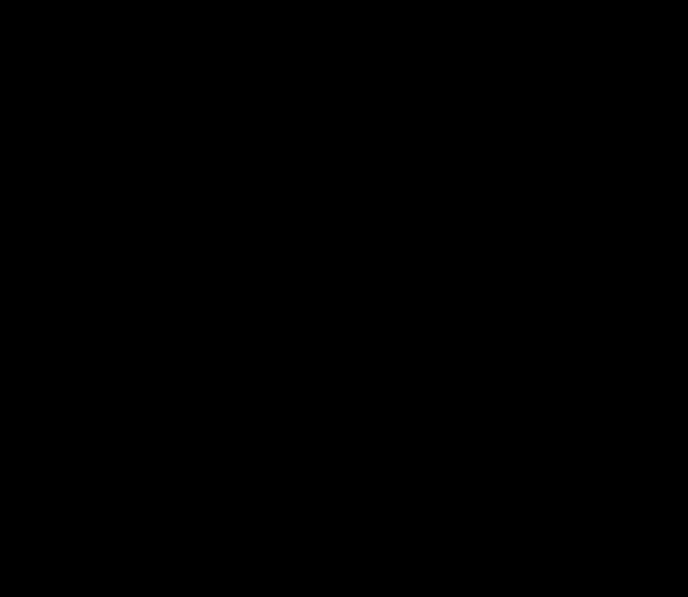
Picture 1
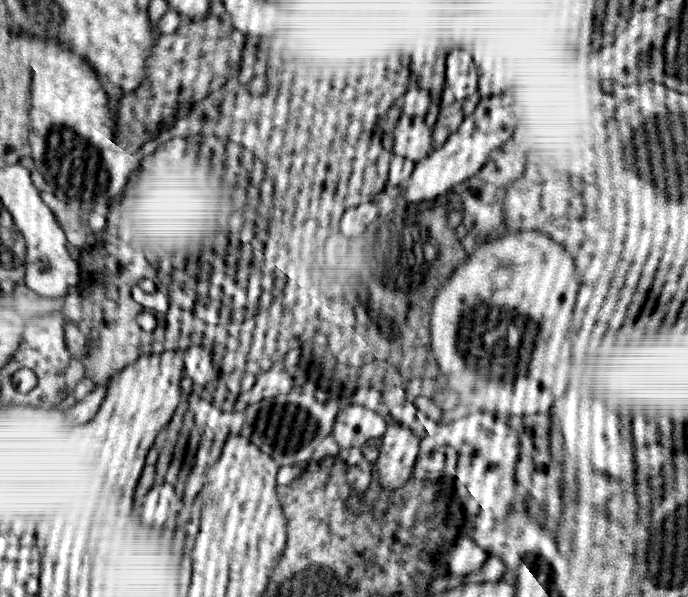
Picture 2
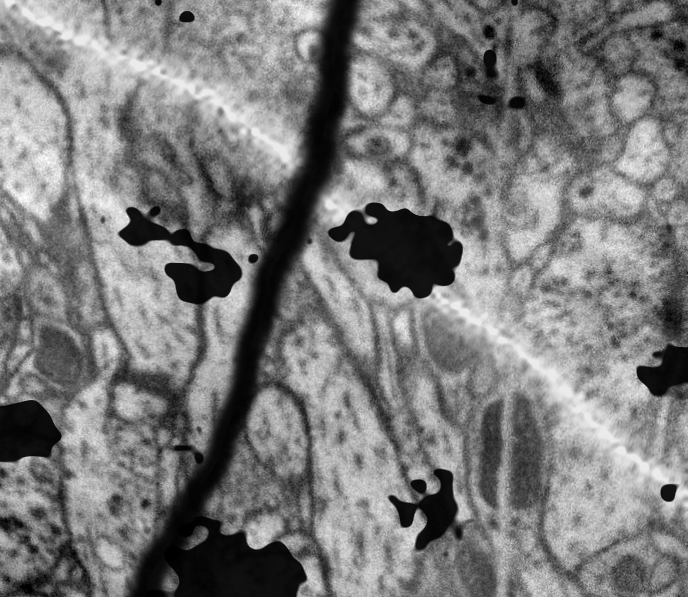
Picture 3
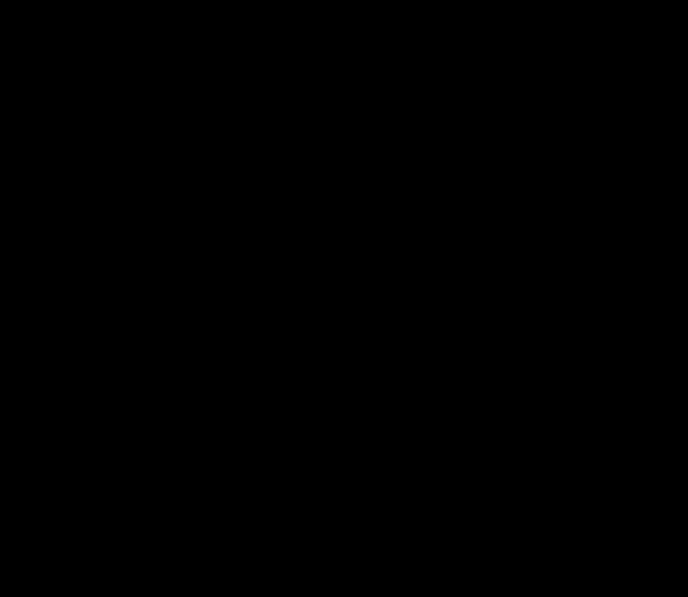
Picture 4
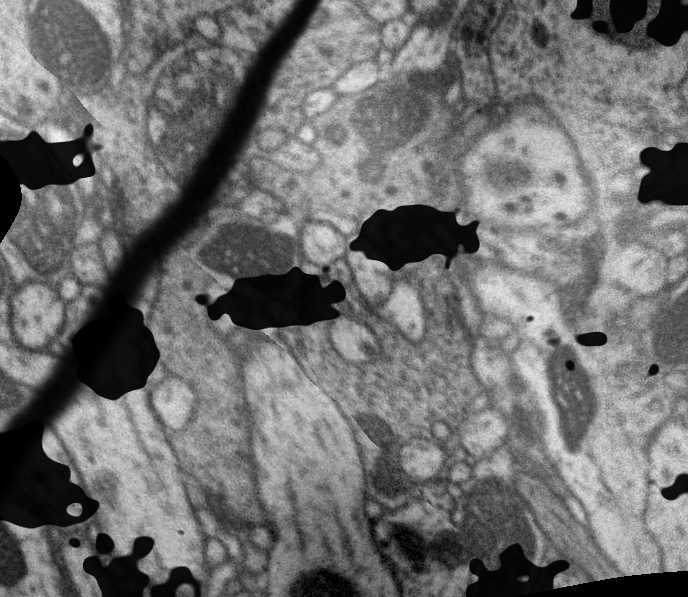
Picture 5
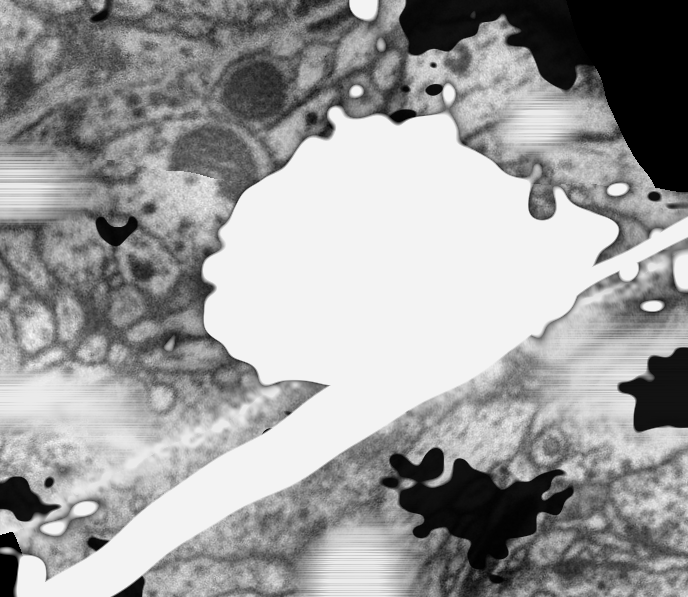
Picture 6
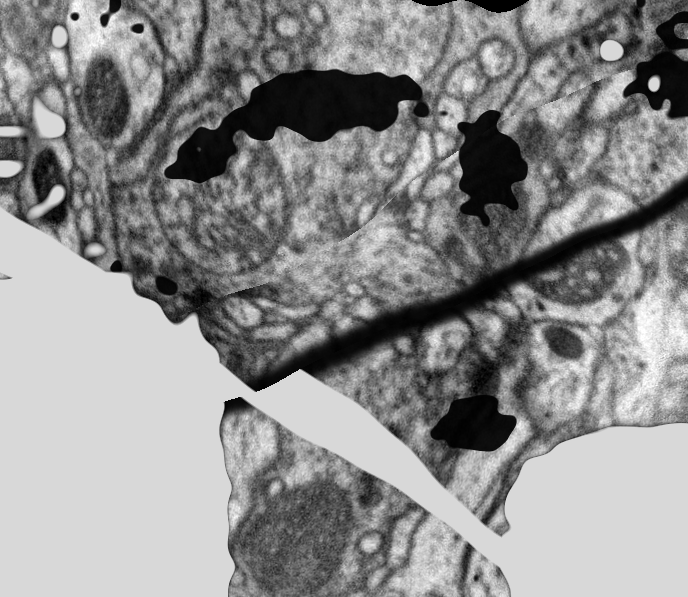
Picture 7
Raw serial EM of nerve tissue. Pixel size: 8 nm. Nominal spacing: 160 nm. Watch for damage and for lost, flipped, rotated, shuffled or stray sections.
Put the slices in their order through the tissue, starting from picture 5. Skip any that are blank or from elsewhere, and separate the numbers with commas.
5, 2, 7, 6, 3

